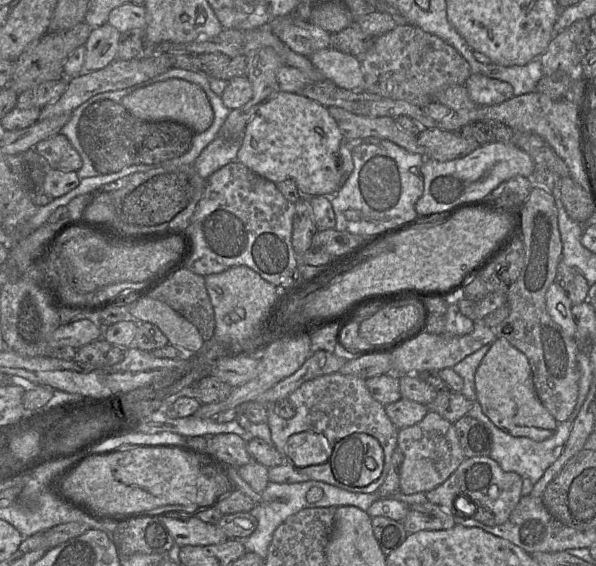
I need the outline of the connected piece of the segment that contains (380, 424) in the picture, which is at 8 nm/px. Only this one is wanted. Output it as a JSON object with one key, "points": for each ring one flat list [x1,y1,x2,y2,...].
{"points":[[338,371,306,381,287,397,295,408,295,414,290,419,281,418,275,412,275,404,265,405,272,441,283,461,285,462,286,441,290,436,300,432,311,431,323,435,331,445,331,452,336,442,353,433,371,435,378,440,383,449,381,474,367,486,350,488,355,493,377,493,388,474,392,454,397,447,398,429,387,416,385,406,371,396,365,380]]}

